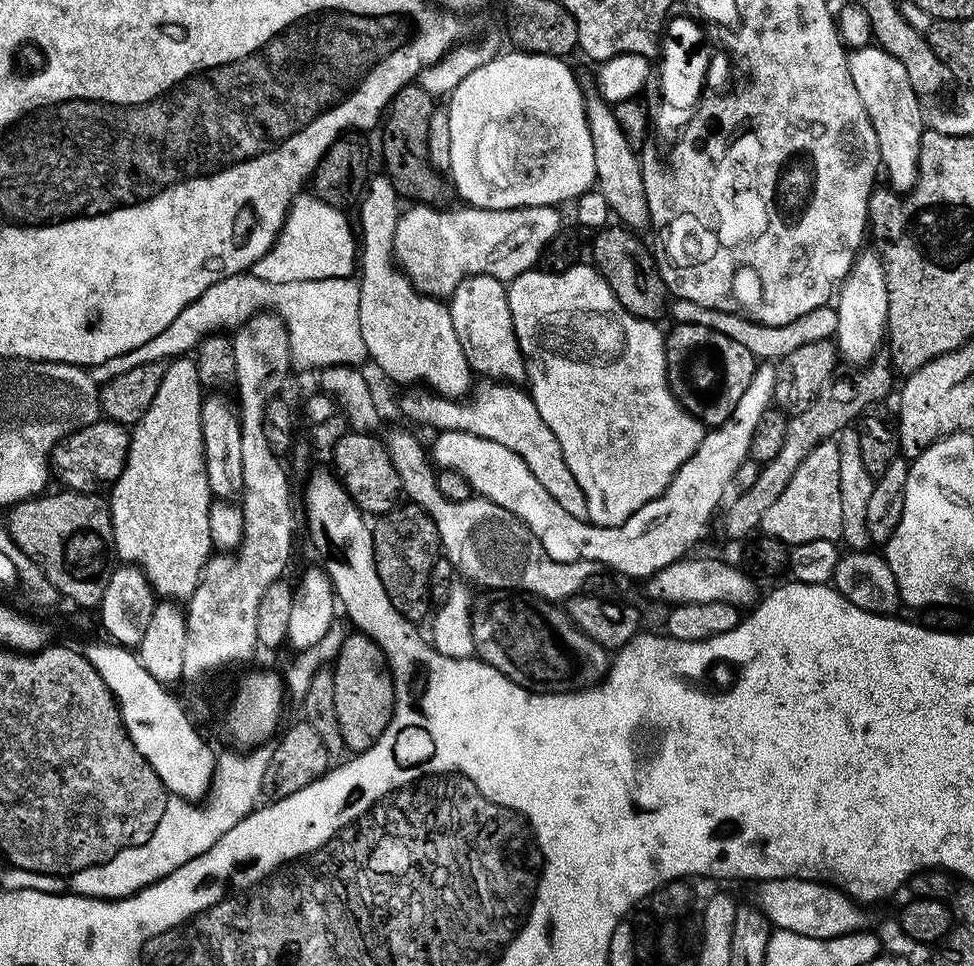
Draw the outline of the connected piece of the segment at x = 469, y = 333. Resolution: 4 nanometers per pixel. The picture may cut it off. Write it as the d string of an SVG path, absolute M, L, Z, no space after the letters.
M468 276L454 289L447 305L450 318L454 322L454 334L458 334L458 342L466 354L469 369L476 374L481 372L484 378L492 382L507 382L513 386L519 385L526 376L526 361L518 346L505 281L493 276Z

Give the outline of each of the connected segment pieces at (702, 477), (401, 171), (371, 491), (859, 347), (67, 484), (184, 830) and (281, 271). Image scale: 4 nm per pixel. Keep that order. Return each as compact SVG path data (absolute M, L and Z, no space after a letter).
M764 362L757 367L754 378L750 378L750 386L746 386L738 406L734 406L734 414L724 424L713 427L704 437L704 441L696 453L676 471L676 477L668 484L668 488L658 498L646 502L626 522L621 524L594 524L587 519L579 520L573 514L567 513L539 482L530 470L530 466L512 449L499 445L498 442L483 440L469 432L450 432L440 430L435 433L436 441L430 444L430 460L437 469L451 470L462 474L470 482L473 493L479 494L483 499L494 502L506 510L510 510L519 518L529 530L542 542L546 554L554 558L554 562L594 562L601 569L613 568L624 576L642 576L649 578L655 572L670 566L676 560L683 560L693 550L692 547L704 536L704 527L708 519L716 512L724 491L735 481L739 467L749 459L750 442L754 438L754 426L758 426L758 418L770 407L773 407L775 394L775 367Z
M418 82L407 84L388 105L382 120L384 133L380 136L380 152L384 155L384 168L397 193L409 201L443 205L443 200L450 196L450 188L445 177L432 167L427 154L427 131L431 114L438 107L437 101Z
M348 430L348 433L337 440L332 454L336 464L336 468L334 467L335 475L343 483L344 488L360 510L370 516L384 515L397 505L399 501L397 498L400 498L400 480L397 472L391 464L391 458L386 447L384 447L383 441L376 436L367 431Z
M863 249L857 253L848 275L841 281L835 305L838 314L838 330L835 341L839 355L856 366L871 363L880 344L886 338L889 316L889 291L886 290L885 268L875 249Z
M107 418L95 420L93 424L87 424L84 428L79 428L77 432L72 432L68 436L62 437L52 448L50 457L50 472L53 477L61 480L65 489L74 492L95 492L107 489L115 484L126 466L128 457L128 447L130 446L130 432L125 425L114 422Z
M263 744L240 752L221 751L217 755L211 786L211 791L216 792L216 800L193 802L169 798L154 834L150 834L145 843L122 849L109 861L78 870L70 878L71 891L77 896L92 896L95 900L120 900L124 896L134 896L146 886L178 870L178 866L210 851L230 831L233 823L246 815L244 802L234 787L239 784L241 776L258 778L264 774L272 750L269 745Z
M301 192L292 200L283 230L272 248L252 267L251 273L272 285L351 277L358 266L358 238L345 216L341 209L322 202L313 193Z

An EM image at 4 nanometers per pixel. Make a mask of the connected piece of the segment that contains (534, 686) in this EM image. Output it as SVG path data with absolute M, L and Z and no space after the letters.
M512 594L508 600L508 604L496 604L492 608L492 613L487 616L486 613L477 611L472 621L472 634L476 637L476 646L478 649L479 659L483 660L485 664L492 664L495 668L500 669L506 678L513 680L518 686L523 688L531 688L533 692L574 692L577 690L583 690L591 685L599 684L598 674L592 674L592 658L586 658L584 654L580 654L579 649L572 644L568 644L568 640L562 636L562 626L572 624L571 618L569 618L567 611L563 607L557 606L555 603L541 600L535 596L529 596L527 594Z

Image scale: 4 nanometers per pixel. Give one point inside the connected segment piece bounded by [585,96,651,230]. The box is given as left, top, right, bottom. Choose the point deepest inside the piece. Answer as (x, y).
(619, 176)

